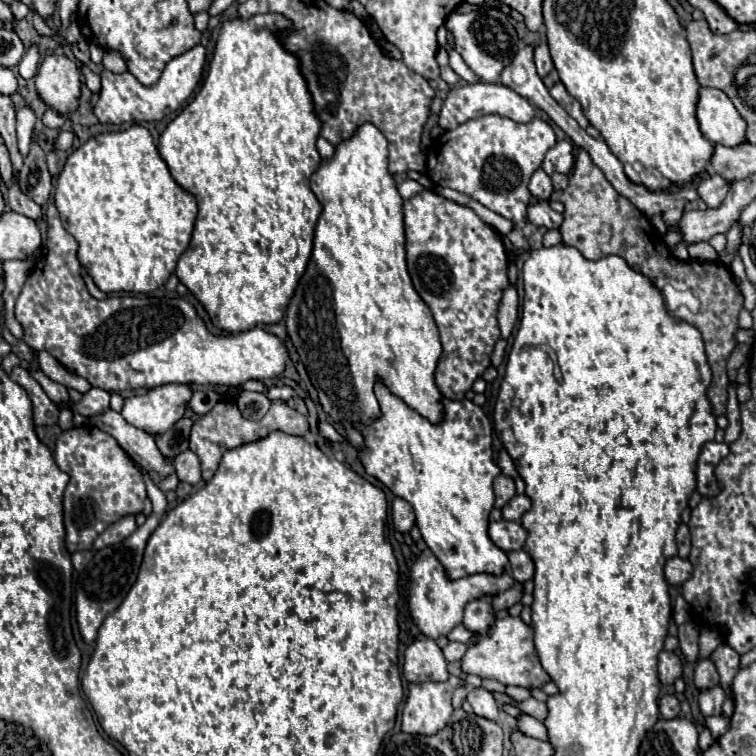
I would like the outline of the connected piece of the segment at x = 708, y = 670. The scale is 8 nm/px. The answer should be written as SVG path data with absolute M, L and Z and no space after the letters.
M706 658L702 662L698 662L696 672L694 672L694 684L698 690L710 690L712 686L718 684L718 672L716 666Z

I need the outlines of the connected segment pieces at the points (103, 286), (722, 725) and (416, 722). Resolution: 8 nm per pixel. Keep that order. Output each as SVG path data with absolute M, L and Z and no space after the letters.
M132 126L128 130L122 130L122 132L102 132L94 138L90 138L88 142L84 142L80 148L76 148L70 158L66 160L62 172L60 172L60 178L58 178L58 184L56 184L56 194L54 194L54 204L60 212L60 218L62 218L62 224L64 228L78 240L80 244L80 250L78 250L78 258L80 258L80 264L88 270L88 274L92 276L94 284L102 290L102 292L152 292L156 288L160 288L168 276L174 272L176 268L176 262L180 258L180 254L188 248L190 244L190 238L192 238L192 230L194 230L194 222L196 222L196 214L198 214L198 208L196 208L196 198L192 194L188 194L186 190L182 190L174 178L170 176L168 172L168 166L166 162L160 158L158 154L158 148L152 140L152 134L148 132L148 128L144 126Z
M710 716L710 718L706 718L706 726L712 732L712 738L720 738L722 734L728 732L730 718L726 718L726 716Z
M458 678L446 682L410 682L402 710L402 730L410 734L436 734L452 716L452 692L460 686Z

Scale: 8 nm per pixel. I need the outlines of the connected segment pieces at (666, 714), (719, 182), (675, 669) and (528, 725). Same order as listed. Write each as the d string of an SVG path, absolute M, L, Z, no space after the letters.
M672 694L662 696L662 698L660 698L660 702L658 702L658 706L660 706L660 714L662 714L662 718L664 718L664 720L676 718L676 716L678 716L678 712L680 712L680 704L678 704L676 696L672 696Z
M710 174L700 186L696 186L696 190L700 199L710 208L717 208L724 200L728 190L729 182L724 178L720 178L718 174Z
M668 650L660 652L658 676L662 684L674 684L674 680L682 676L682 662L674 652L668 652Z
M520 714L516 720L518 720L518 728L520 728L524 734L534 736L534 738L540 738L540 740L548 738L544 724L538 722L536 718L532 718L532 716L528 716L528 714Z

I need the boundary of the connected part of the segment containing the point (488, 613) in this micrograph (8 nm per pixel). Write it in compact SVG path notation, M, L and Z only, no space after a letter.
M484 596L480 600L474 600L464 610L464 624L466 624L468 630L474 632L474 636L482 634L482 632L488 632L492 620L494 620L492 596Z

